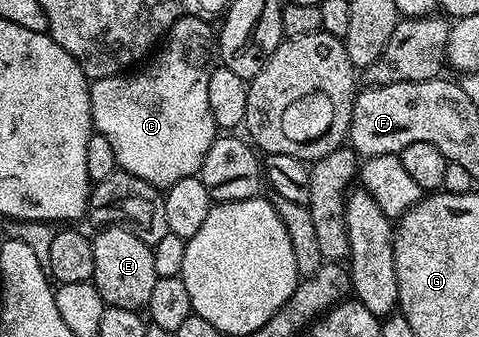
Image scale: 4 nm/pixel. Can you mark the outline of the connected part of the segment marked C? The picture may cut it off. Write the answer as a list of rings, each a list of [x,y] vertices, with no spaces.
[[[204,18],[176,20],[166,31],[161,49],[138,68],[143,70],[135,69],[90,82],[90,120],[93,129],[103,134],[108,144],[112,144],[112,152],[116,152],[121,169],[159,188],[168,188],[180,180],[195,177],[216,137],[214,117],[208,108],[208,76],[216,65],[216,34],[213,29],[210,31],[210,24]]]

